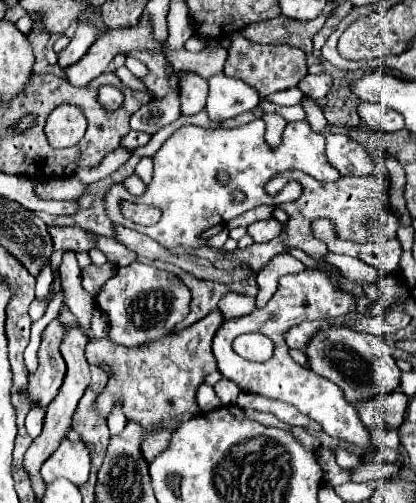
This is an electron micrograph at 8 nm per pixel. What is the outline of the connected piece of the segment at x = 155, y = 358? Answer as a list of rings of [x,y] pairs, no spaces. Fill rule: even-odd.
[[[215,310],[203,320],[195,322],[191,328],[173,332],[169,336],[163,336],[151,344],[143,344],[137,348],[113,346],[109,340],[87,344],[85,348],[87,362],[95,366],[107,364],[111,368],[109,384],[95,398],[95,412],[101,418],[109,418],[111,410],[119,404],[123,408],[123,414],[141,426],[157,426],[161,422],[167,422],[167,428],[153,428],[145,437],[141,451],[147,462],[151,462],[159,452],[163,452],[163,448],[167,448],[167,440],[171,438],[171,432],[177,428],[179,422],[191,420],[193,416],[201,414],[195,402],[195,394],[199,385],[204,382],[205,376],[217,370],[211,352],[211,340],[221,324],[223,316],[219,310]]]

